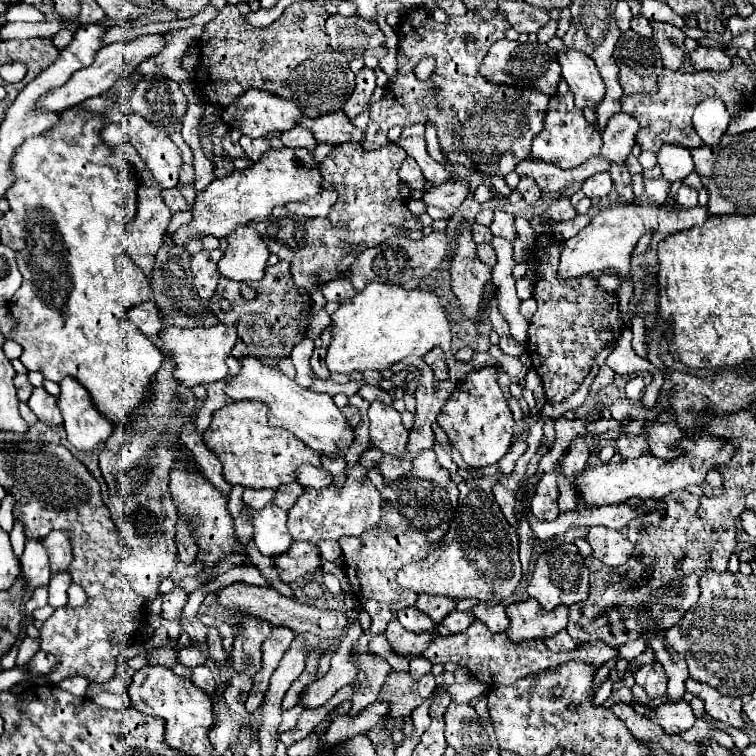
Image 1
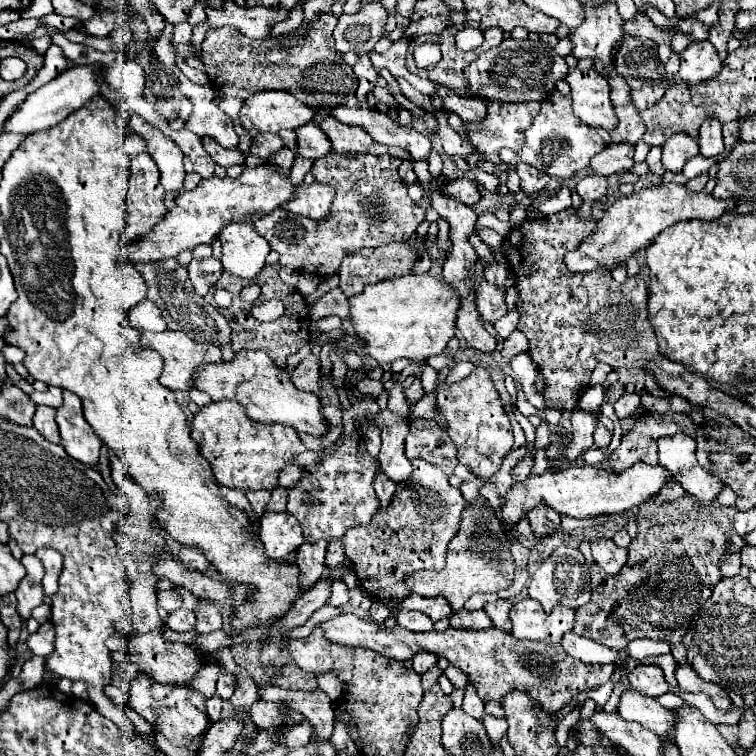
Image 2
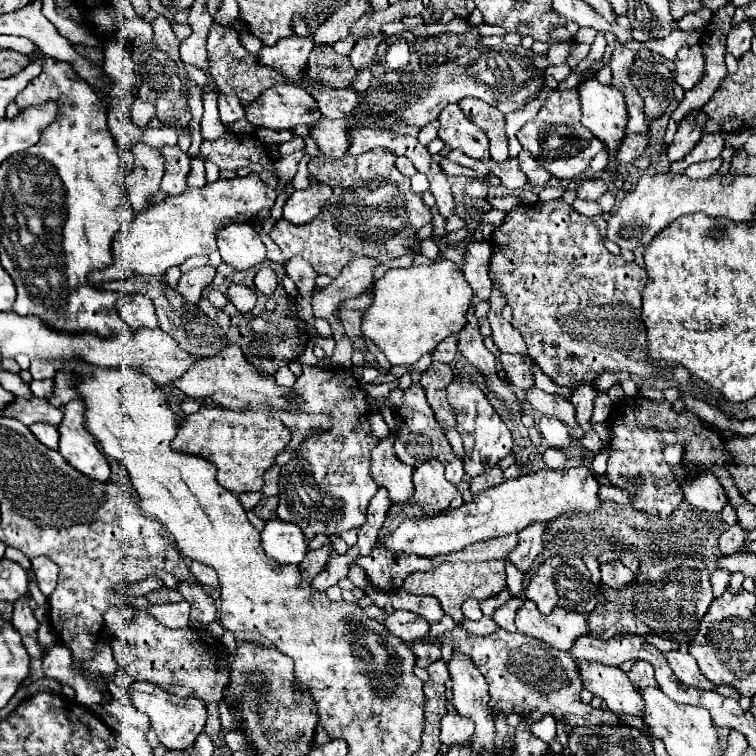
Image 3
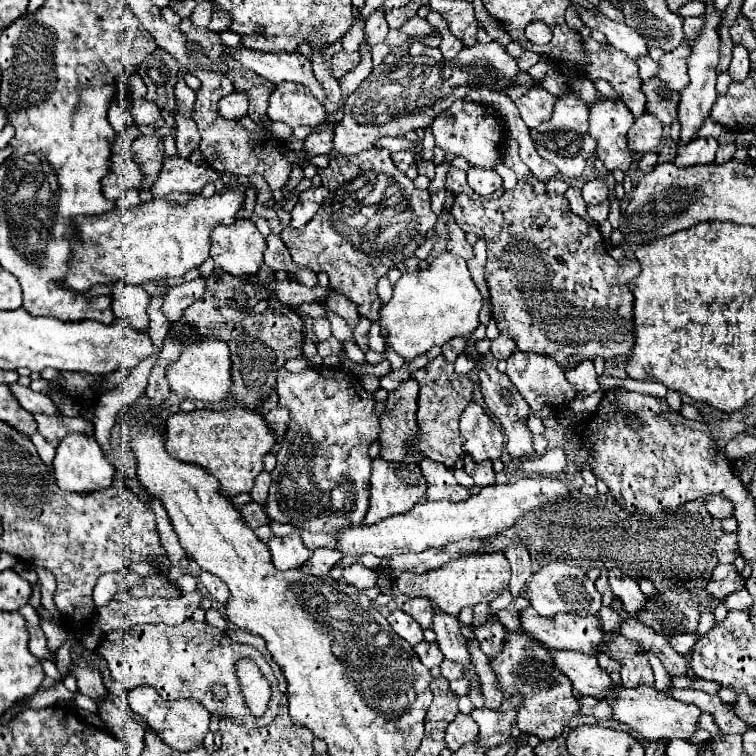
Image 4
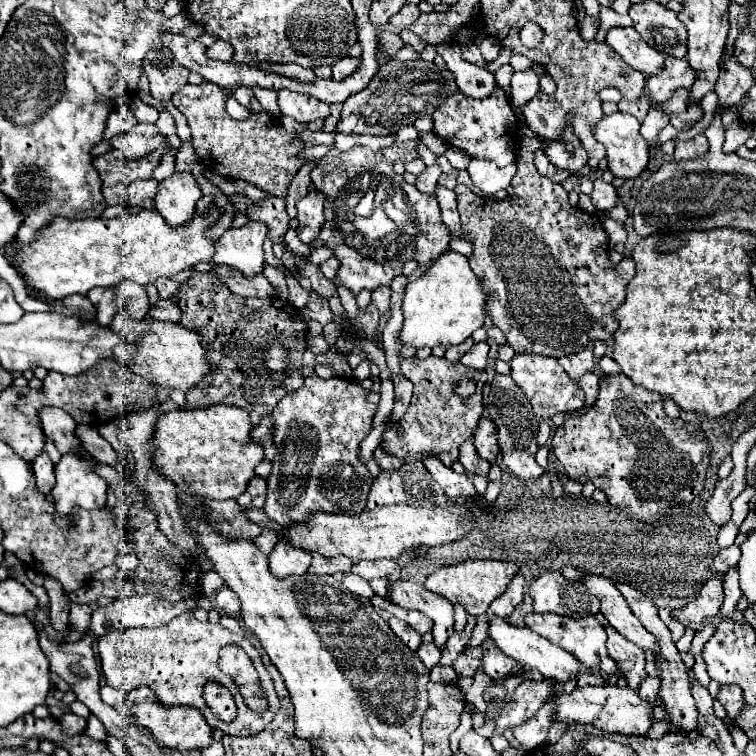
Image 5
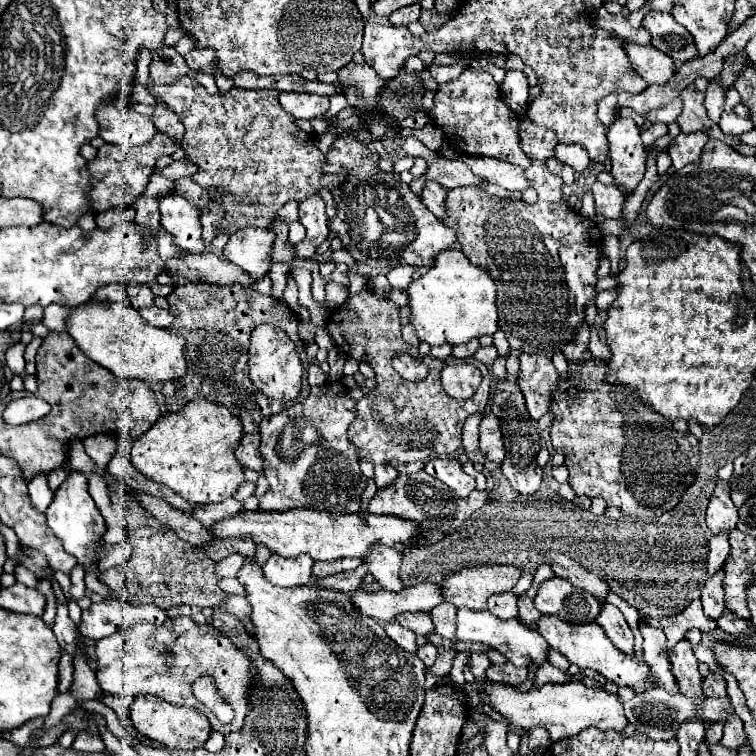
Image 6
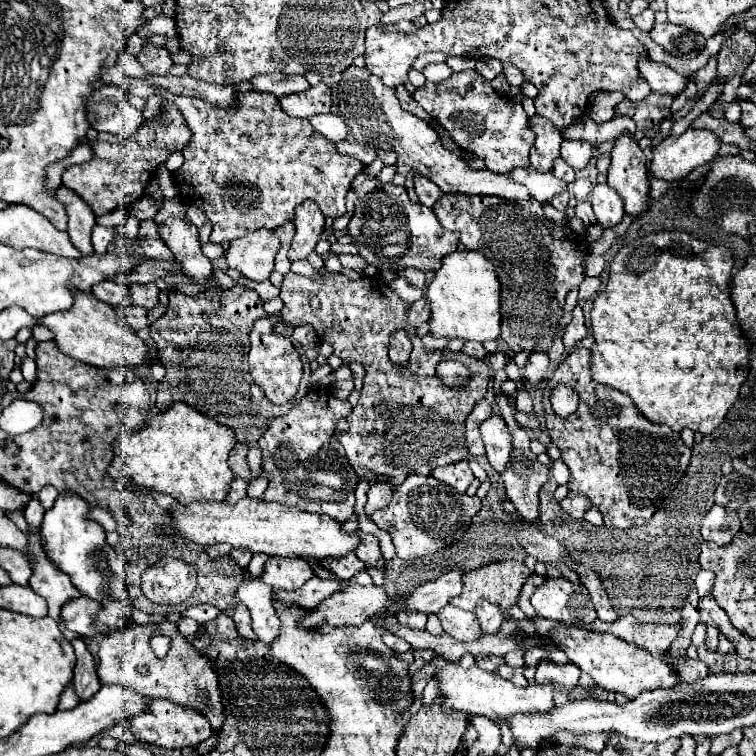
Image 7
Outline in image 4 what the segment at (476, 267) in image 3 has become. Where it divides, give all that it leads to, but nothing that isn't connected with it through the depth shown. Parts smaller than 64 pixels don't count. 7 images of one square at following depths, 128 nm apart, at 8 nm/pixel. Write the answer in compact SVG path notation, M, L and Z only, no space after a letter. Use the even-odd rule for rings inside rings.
M442 212L442 218L448 228L448 252L458 254L462 258L472 258L472 246L466 242L466 234L460 230L460 226L454 222L454 216L450 212Z

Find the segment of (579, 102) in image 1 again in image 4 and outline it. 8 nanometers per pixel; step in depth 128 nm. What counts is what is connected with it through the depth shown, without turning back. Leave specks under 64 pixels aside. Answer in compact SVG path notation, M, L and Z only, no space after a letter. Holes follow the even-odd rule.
M602 98L600 102L590 106L590 136L598 142L596 154L610 172L614 172L614 170L624 172L632 166L632 162L636 162L636 158L634 158L636 152L628 146L628 130L632 124L634 124L634 116L622 100L614 102L610 98Z

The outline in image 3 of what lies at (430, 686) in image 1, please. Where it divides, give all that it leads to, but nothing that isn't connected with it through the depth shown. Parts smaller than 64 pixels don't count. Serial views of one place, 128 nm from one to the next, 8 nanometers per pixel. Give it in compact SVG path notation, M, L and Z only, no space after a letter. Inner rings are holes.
M438 660L436 664L432 664L428 668L428 674L430 674L430 680L432 682L440 682L444 684L448 678L450 678L450 672L448 672L448 664L444 660Z

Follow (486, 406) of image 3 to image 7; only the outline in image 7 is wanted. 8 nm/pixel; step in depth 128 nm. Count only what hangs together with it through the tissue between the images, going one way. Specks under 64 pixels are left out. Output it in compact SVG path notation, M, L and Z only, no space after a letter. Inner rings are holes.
M492 414L488 420L480 424L480 432L486 446L488 462L496 472L504 472L512 452L512 436L508 432L506 422L500 416Z

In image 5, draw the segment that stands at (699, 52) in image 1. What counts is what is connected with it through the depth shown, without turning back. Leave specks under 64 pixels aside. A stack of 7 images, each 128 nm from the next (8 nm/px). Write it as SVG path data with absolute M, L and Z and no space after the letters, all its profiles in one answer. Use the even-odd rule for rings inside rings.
M668 56L664 64L664 72L660 72L660 76L650 76L646 80L646 88L642 96L646 96L652 102L652 106L658 106L670 100L676 88L690 88L694 80L696 80L696 70L692 70L686 58L676 60Z

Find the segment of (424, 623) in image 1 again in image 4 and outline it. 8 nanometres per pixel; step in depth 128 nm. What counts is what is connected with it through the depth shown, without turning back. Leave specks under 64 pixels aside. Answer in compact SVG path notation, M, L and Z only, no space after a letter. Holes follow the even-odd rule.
M394 610L390 616L388 616L388 622L392 626L392 630L404 638L410 646L416 646L418 642L422 642L422 630L418 628L416 620L412 620L412 616L408 616L406 612L402 610Z

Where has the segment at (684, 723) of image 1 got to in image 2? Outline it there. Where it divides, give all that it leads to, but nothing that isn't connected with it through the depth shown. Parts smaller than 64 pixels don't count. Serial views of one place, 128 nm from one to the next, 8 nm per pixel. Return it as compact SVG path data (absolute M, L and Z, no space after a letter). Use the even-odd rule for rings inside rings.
M626 688L620 694L620 704L616 710L624 720L638 722L654 734L668 734L668 724L672 724L670 710L662 708L656 698L644 696L632 688Z

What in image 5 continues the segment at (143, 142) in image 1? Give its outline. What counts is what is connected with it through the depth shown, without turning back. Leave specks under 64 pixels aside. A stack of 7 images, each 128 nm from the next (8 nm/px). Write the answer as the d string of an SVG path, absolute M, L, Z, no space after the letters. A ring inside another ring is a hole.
M134 100L132 114L136 116L138 122L146 122L146 124L152 124L152 122L158 120L158 110L152 108L152 106L148 106L148 104L144 104L142 100ZM174 172L162 180L156 194L156 210L168 226L184 226L194 218L196 202L200 200L200 188L190 172Z

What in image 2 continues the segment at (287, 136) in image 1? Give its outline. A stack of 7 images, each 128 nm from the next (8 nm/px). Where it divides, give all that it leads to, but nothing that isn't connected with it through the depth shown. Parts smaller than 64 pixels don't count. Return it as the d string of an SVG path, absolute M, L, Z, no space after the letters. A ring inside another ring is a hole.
M310 122L304 124L296 130L298 134L298 154L310 160L322 158L328 152L332 152L332 144L330 138L322 132L322 128L318 126L318 122Z

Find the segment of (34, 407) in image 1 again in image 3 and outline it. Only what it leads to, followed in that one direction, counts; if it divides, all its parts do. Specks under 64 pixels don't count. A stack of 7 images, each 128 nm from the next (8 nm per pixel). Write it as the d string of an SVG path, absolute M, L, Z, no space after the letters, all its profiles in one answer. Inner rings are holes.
M32 424L28 428L40 440L40 444L44 444L46 448L58 450L58 430L56 428L52 428L50 424Z

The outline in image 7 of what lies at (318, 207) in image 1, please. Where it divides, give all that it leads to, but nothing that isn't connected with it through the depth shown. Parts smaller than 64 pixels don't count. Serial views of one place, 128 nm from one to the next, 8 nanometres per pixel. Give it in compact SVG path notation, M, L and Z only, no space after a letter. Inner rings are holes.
M316 202L298 204L294 226L296 226L296 236L292 240L288 258L302 260L314 250L314 246L320 240L320 234L324 230L324 216L322 216L318 204Z

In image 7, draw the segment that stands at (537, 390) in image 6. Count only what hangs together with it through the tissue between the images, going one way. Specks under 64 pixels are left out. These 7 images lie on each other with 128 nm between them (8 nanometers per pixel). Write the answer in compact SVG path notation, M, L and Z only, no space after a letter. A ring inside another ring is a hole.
M534 352L530 356L526 368L524 368L526 370L526 382L528 384L538 384L544 378L544 374L548 372L548 366L550 366L548 356L544 352ZM518 412L516 424L522 424L522 428L534 430L534 432L536 432L536 438L546 447L550 444L549 437L542 437L540 422L538 422L538 416L536 416L536 414L524 414L524 412Z

